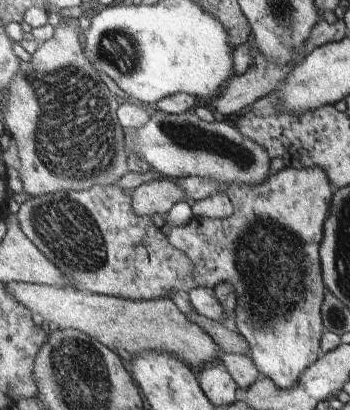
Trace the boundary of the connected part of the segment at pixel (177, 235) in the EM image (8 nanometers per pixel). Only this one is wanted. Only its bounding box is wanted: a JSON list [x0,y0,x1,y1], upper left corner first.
[167,166,333,389]

